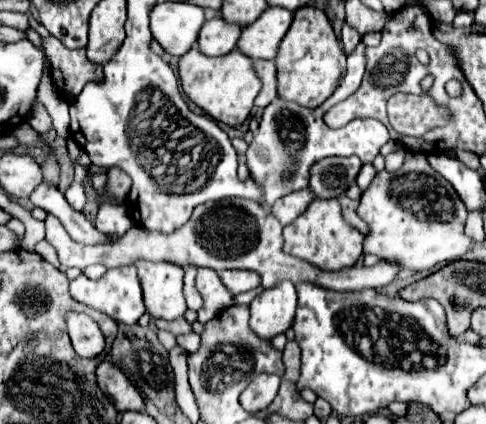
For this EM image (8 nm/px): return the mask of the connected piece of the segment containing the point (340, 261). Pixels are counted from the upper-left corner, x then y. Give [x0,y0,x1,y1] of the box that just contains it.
[283,200,363,270]

